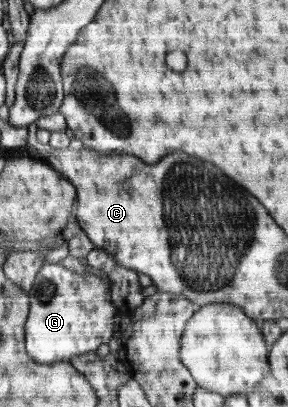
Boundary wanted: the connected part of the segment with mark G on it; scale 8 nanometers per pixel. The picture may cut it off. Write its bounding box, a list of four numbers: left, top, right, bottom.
[26,263,117,365]

